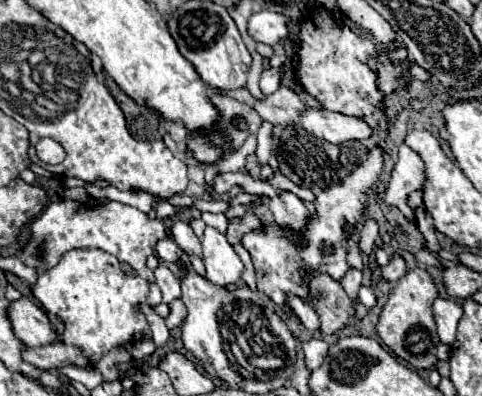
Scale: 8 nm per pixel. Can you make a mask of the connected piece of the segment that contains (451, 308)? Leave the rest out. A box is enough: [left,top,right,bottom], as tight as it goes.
[434,298,462,344]

